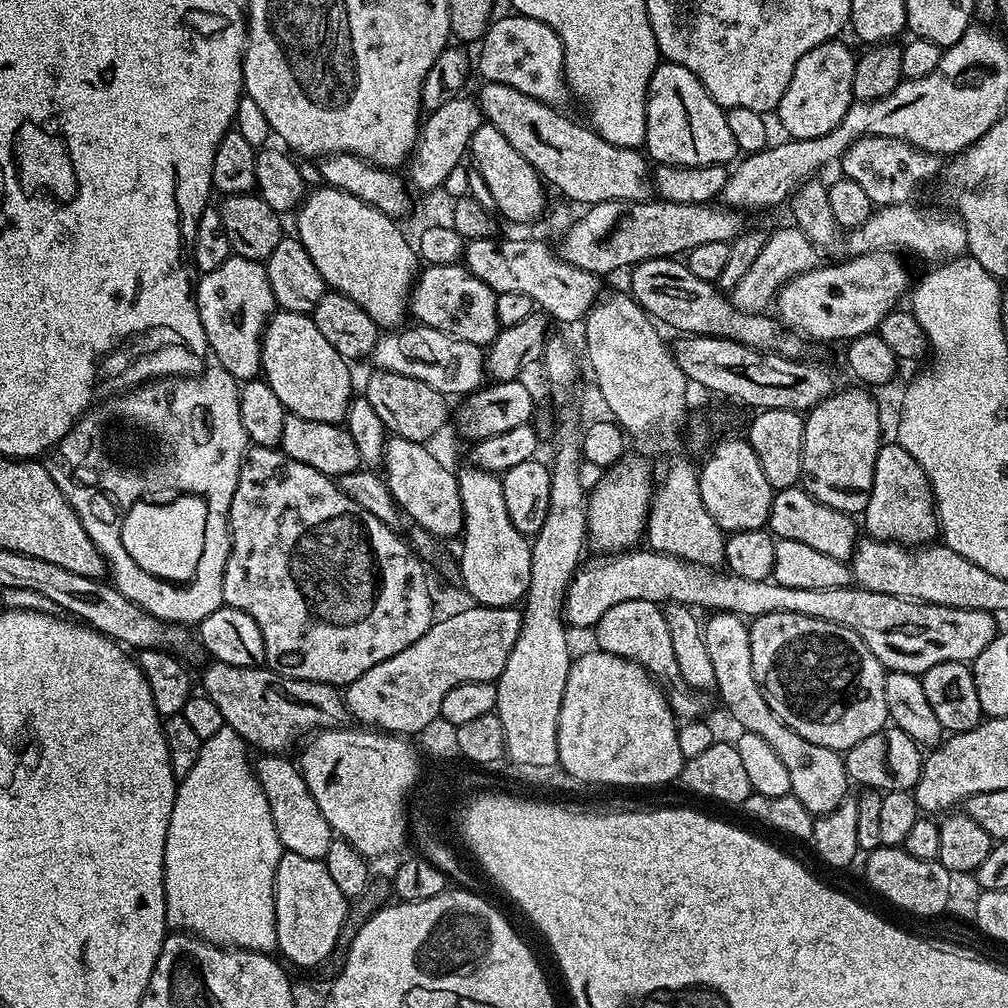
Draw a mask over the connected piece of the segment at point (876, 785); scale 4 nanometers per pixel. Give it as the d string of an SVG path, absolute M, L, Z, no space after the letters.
M895 726L879 728L870 738L862 738L862 742L843 753L849 781L856 783L857 780L865 789L876 789L880 793L912 792L922 774L924 757L921 745Z

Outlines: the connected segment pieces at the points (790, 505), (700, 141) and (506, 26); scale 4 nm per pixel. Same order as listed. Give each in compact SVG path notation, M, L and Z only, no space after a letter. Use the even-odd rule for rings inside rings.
M803 487L781 488L773 495L770 506L770 518L766 525L773 537L794 542L806 542L806 546L814 546L814 550L822 550L822 554L830 554L830 558L851 561L856 551L858 524L851 515L842 510L834 510L822 502L818 502Z
M662 62L650 78L643 147L648 148L647 155L653 161L656 159L657 165L685 164L687 168L703 164L731 165L737 159L738 149L724 114L725 109L710 98L702 82L698 82L690 70Z
M497 15L488 25L479 41L480 57L474 64L480 67L485 81L514 86L522 94L551 108L563 109L570 100L570 89L564 72L564 47L558 34L546 22L538 22L529 16Z

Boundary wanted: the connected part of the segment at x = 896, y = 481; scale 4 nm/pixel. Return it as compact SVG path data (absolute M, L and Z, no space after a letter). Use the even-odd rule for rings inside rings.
M895 442L881 443L874 462L874 482L870 489L870 502L862 513L862 528L874 540L891 540L893 544L905 546L923 546L935 541L938 536L936 519L936 499L932 493L930 482L906 454L902 445Z

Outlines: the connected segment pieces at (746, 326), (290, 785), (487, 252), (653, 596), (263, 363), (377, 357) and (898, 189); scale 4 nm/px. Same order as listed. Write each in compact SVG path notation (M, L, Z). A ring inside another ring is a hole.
M663 256L657 260L643 260L631 269L630 275L632 299L640 303L653 321L661 325L669 324L676 334L723 336L726 340L750 346L759 352L773 352L791 360L804 360L807 357L810 344L799 332L785 330L771 315L746 314L738 310L713 281L690 274L687 263L679 259Z
M264 754L254 764L258 782L270 802L270 814L278 830L280 847L284 852L302 854L302 858L323 860L326 850L330 850L333 830L326 818L322 818L322 810L318 810L318 802L314 802L314 794L310 794L299 767L286 757L284 754Z
M490 235L467 241L462 261L474 278L486 282L486 286L493 288L496 293L526 294L526 298L530 298L537 309L543 310L553 321L561 320L564 324L583 321L596 305L598 278L593 272L561 260L540 240L496 239L495 235Z
M625 550L609 555L607 558L596 558L600 560L592 560L581 563L572 576L572 581L568 583L568 593L564 595L564 619L573 629L588 628L591 629L598 622L598 618L602 618L602 614L606 614L606 610L610 610L610 606L618 606L618 602L634 602L641 600L642 602L654 602L658 605L665 605L669 602L673 604L686 604L693 610L701 610L700 608L712 608L713 613L732 612L735 616L745 618L755 618L762 614L774 614L775 612L789 612L790 614L806 614L810 618L818 618L822 622L834 622L838 626L842 626L846 630L854 630L854 634L858 634L858 638L862 638L862 642L866 642L866 646L870 650L870 654L874 654L874 658L878 658L878 662L884 665L885 669L894 672L914 672L922 674L926 670L930 670L930 666L938 666L942 662L975 662L978 654L982 654L982 650L986 650L986 646L990 646L990 642L998 634L996 628L997 617L991 612L983 612L982 610L962 610L954 606L938 606L937 604L924 604L920 600L907 600L906 598L898 598L890 594L878 594L874 590L866 590L859 586L849 586L846 588L831 588L830 590L797 590L794 586L782 586L775 580L769 578L766 580L751 580L750 578L742 578L735 576L733 572L721 570L715 572L712 568L707 568L701 562L689 562L681 557L671 555L666 552L653 552L651 550Z
M273 312L272 319L264 328L262 343L260 345L260 367L263 379L267 380L270 390L278 394L278 402L293 416L310 418L310 422L326 422L327 424L340 424L345 419L348 407L354 397L352 391L352 372L349 361L344 359L326 337L314 326L311 315L302 312Z
M423 326L408 327L385 331L377 340L370 357L377 369L418 378L426 382L426 386L434 386L434 390L444 393L448 398L463 398L485 383L486 352L481 345L462 342L442 330Z
M889 136L858 138L844 151L843 164L843 175L847 179L858 182L858 186L862 186L862 190L870 197L873 206L909 203L913 199L911 196L927 180L932 180L935 176L937 179L942 168L935 152L923 152L921 148Z

